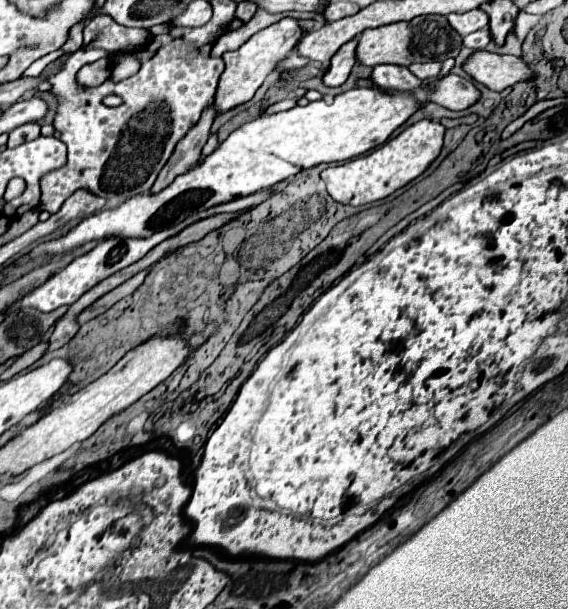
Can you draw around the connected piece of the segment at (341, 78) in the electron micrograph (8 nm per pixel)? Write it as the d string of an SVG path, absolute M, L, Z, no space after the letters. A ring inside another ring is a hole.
M357 38L345 42L345 44L333 54L331 66L329 66L329 70L323 74L323 82L325 82L327 86L341 86L341 84L347 80L353 64L357 62L357 58L355 58L355 48L357 48Z

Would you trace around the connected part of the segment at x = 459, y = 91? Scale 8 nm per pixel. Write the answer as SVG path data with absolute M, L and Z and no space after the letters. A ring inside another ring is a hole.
M455 74L445 76L437 84L423 86L423 92L427 100L449 110L467 110L481 98L481 92L469 80Z

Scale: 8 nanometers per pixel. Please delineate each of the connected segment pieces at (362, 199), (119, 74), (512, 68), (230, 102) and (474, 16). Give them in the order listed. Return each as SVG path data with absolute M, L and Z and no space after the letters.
M421 120L411 128L405 128L397 138L385 142L373 152L323 170L321 178L325 180L325 188L329 196L341 204L363 206L369 202L383 200L391 196L395 190L407 186L411 180L415 180L429 168L429 164L439 156L443 148L443 134L445 128L439 122Z
M123 52L113 64L111 78L115 82L119 82L137 73L139 68L140 64L135 52Z
M475 52L465 62L465 72L495 92L503 92L509 86L533 80L533 70L529 70L523 58L499 56L491 52Z
M285 18L277 24L271 24L269 28L257 32L255 36L251 36L243 46L239 46L233 52L225 52L223 60L225 60L225 70L221 74L219 80L219 88L217 88L217 114L223 114L239 104L245 104L253 98L253 94L257 92L257 88L265 82L267 74L275 68L275 64L285 58L285 54L297 44L297 40L301 38L301 28L297 26L297 18Z
M479 8L469 10L469 12L465 12L465 14L449 14L447 18L449 18L449 24L451 24L461 36L467 36L467 34L471 34L471 32L475 32L475 30L481 30L481 28L485 28L487 22L489 22L489 16L487 16L483 10L479 10Z

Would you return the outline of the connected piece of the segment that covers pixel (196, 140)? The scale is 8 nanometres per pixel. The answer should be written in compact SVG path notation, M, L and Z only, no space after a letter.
M211 106L203 112L197 126L193 126L189 130L189 134L177 144L173 156L169 158L165 168L159 172L155 184L151 186L151 190L149 190L151 194L157 194L163 188L167 188L177 176L185 174L185 170L189 170L199 160L199 154L201 154L201 150L209 138L209 128L213 124L213 116L215 116L215 108Z

